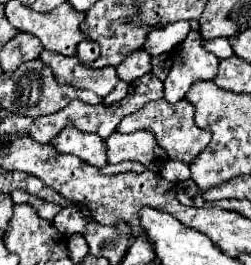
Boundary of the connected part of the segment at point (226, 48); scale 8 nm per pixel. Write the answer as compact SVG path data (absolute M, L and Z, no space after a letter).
M216 38L216 40L208 40L208 42L204 44L204 48L206 48L208 52L212 52L214 56L218 56L220 60L222 60L222 58L230 58L230 56L234 54L234 50L232 50L232 46L230 46L228 38Z

